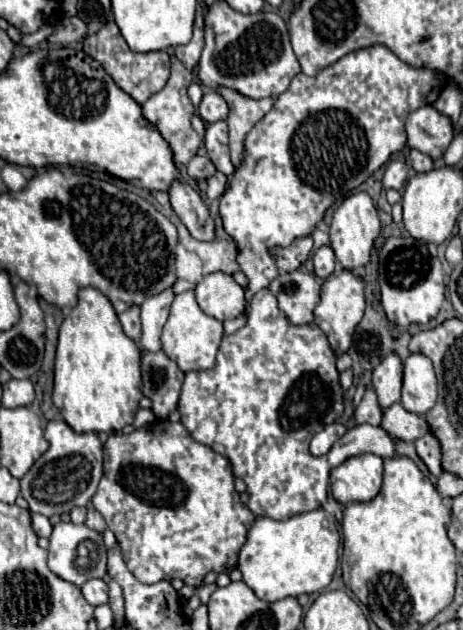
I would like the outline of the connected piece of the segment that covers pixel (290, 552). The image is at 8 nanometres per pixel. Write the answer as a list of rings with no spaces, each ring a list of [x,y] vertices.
[[[318,508],[312,512],[304,512],[298,516],[292,516],[286,522],[272,520],[272,518],[256,518],[248,532],[248,542],[240,550],[237,568],[242,572],[242,580],[256,592],[256,596],[264,602],[276,602],[288,596],[300,596],[300,594],[314,594],[328,588],[332,582],[334,570],[338,566],[338,550],[341,546],[339,526],[334,516],[330,516],[326,510]]]

